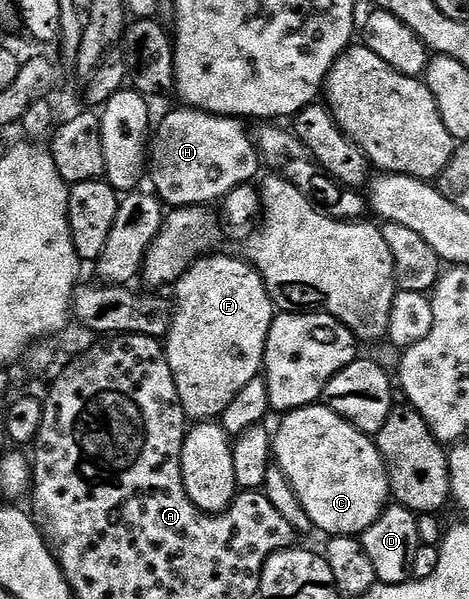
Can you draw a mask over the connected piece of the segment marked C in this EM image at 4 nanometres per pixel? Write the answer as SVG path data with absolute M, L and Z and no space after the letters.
M323 405L300 407L297 411L287 412L281 419L284 420L277 425L276 431L274 427L274 434L272 435L272 454L275 462L284 470L286 477L290 481L290 485L294 489L294 493L298 493L298 501L302 501L302 509L306 509L306 517L310 517L313 528L315 528L317 532L319 530L325 531L325 536L328 537L338 535L363 536L364 531L370 529L370 525L374 525L374 521L378 521L378 517L390 503L388 471L384 467L384 459L380 456L380 451L376 448L375 442L373 442L369 436L362 434L358 429L354 429L354 425L350 425L345 419L338 417L338 413L334 413L329 407Z

